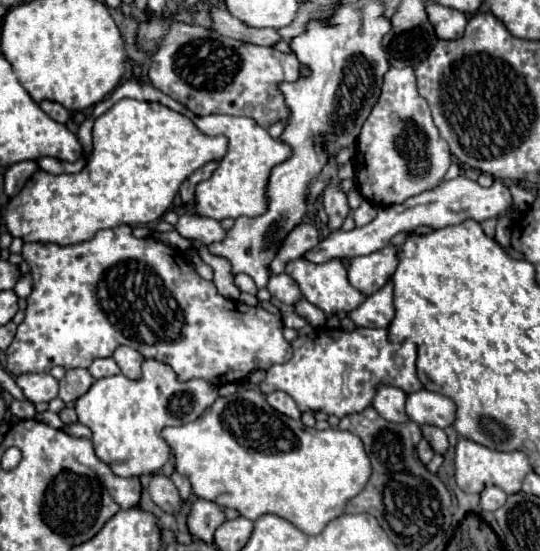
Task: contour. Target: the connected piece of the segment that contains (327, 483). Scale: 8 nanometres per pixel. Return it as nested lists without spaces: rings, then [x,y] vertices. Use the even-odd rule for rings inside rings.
[[[239,387],[231,399],[219,397],[199,419],[181,427],[163,429],[163,439],[175,451],[175,469],[189,477],[197,497],[215,501],[221,507],[237,509],[251,521],[265,513],[279,515],[307,535],[319,535],[329,521],[343,515],[347,501],[359,495],[371,477],[371,463],[357,435],[341,429],[319,431],[311,427],[309,431],[303,423],[285,417],[267,405],[261,391],[243,387]]]

